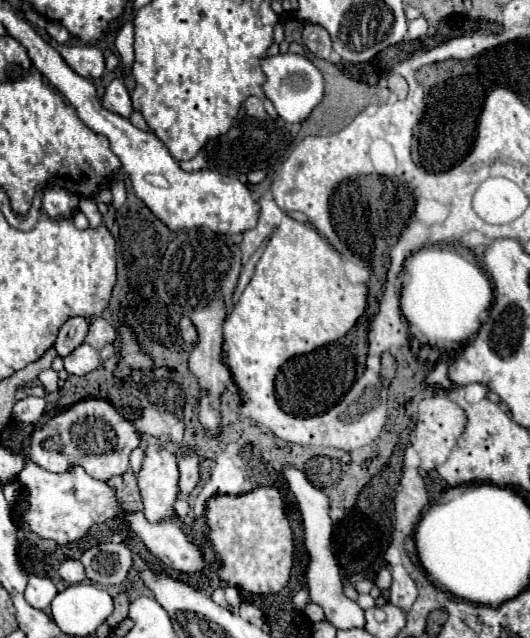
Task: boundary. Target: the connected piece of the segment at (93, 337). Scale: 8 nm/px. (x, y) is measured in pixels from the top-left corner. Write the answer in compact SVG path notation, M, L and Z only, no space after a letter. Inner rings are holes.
M92 318L90 322L90 330L88 330L88 336L86 336L86 342L100 350L104 344L110 344L116 340L116 328L112 328L110 322L106 322L104 318Z

